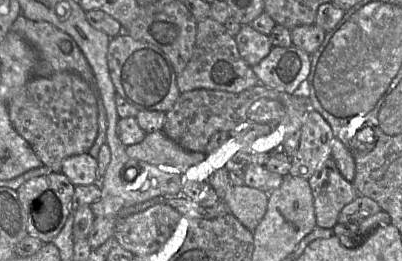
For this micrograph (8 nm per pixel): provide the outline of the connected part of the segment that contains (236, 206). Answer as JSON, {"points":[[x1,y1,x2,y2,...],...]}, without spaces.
{"points":[[233,185,222,200,229,206,231,213,249,230,253,231,263,218,268,204,268,193,246,185]]}

